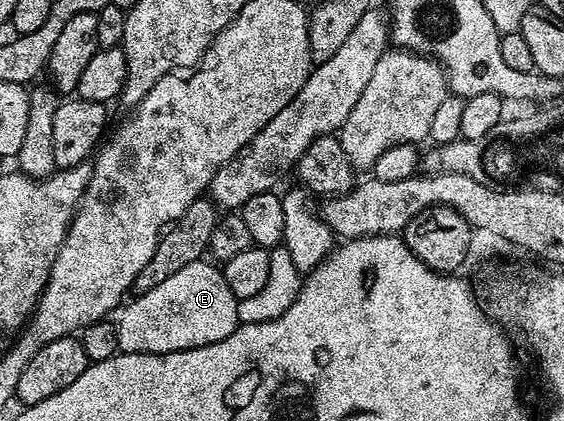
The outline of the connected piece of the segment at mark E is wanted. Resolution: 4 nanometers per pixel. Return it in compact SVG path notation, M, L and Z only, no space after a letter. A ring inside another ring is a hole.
M205 259L189 263L183 270L178 270L172 277L160 282L159 286L142 296L134 296L131 301L130 305L127 303L121 309L122 317L116 320L118 346L124 352L183 352L189 348L220 342L240 327L238 299L229 289L221 269Z

